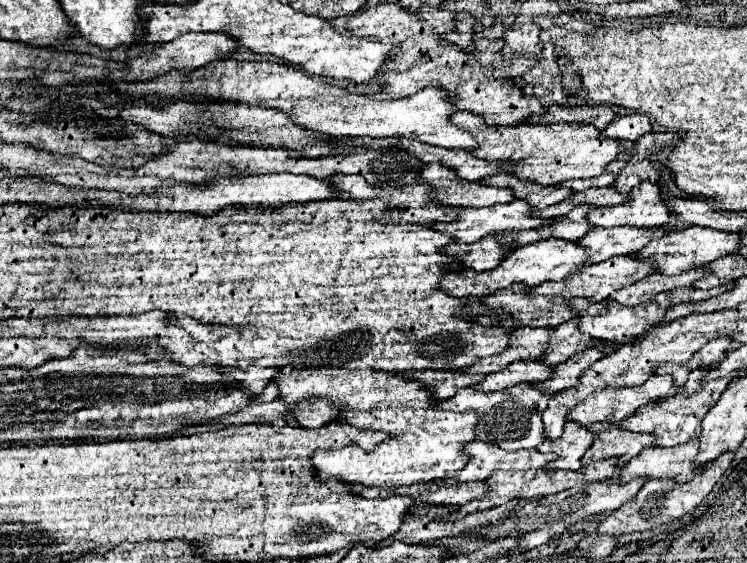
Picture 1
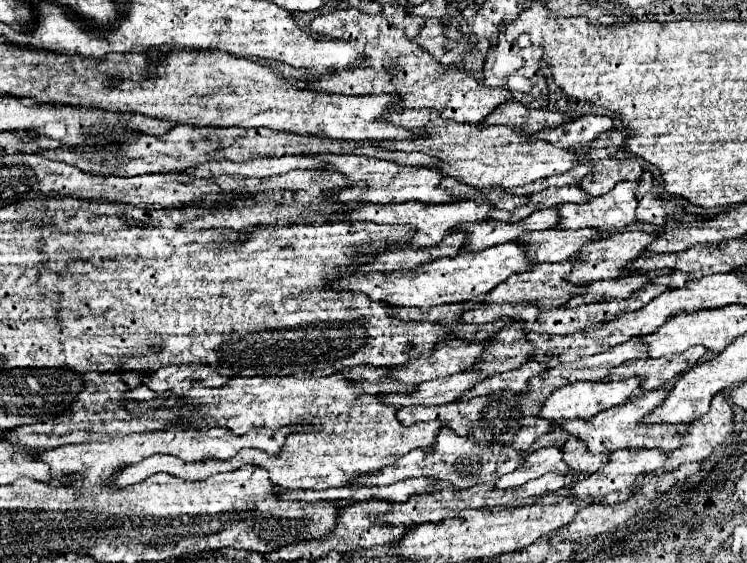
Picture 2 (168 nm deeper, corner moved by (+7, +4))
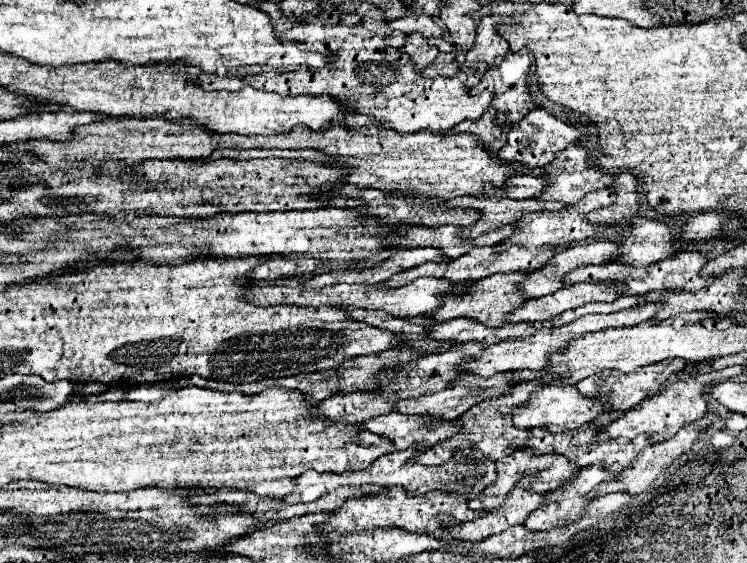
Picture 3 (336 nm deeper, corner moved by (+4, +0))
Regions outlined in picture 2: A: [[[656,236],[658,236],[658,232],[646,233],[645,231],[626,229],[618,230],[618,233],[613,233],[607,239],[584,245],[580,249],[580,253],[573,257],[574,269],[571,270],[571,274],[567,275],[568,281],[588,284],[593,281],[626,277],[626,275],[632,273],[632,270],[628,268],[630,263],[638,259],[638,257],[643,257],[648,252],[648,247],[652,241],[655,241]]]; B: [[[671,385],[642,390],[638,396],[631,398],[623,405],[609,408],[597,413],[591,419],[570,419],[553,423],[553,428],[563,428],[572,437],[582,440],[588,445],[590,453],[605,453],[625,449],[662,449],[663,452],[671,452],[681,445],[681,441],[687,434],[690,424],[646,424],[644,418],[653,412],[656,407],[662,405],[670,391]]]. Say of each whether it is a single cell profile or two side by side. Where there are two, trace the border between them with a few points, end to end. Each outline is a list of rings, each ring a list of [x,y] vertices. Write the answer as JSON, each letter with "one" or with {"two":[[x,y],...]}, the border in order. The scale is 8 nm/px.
{"A":"one","B":"one"}

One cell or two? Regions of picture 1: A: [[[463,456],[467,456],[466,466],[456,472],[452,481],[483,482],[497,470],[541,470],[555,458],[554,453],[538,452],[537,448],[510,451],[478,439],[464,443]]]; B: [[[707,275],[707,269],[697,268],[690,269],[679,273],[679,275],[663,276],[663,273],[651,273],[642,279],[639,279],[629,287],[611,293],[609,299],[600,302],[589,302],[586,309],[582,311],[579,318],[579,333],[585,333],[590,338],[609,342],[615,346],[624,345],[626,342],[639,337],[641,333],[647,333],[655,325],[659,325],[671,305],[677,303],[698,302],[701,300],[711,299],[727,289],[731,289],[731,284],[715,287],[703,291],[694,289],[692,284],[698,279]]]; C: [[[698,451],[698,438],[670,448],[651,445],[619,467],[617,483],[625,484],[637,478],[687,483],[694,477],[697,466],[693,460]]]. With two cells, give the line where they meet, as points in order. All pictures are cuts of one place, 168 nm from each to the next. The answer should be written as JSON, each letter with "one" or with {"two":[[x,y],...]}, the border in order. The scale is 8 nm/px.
{"A":"one","B":{"two":[[691,286],[670,288],[644,300],[640,304],[633,304],[631,306],[609,298]]},"C":"one"}

